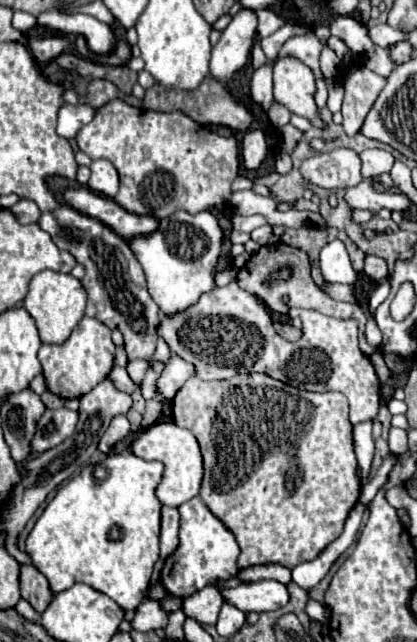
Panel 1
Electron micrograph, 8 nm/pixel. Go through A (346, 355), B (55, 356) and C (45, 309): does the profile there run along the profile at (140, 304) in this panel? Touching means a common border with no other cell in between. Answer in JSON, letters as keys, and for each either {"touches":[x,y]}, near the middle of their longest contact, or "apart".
{"A":{"touches":[157,326]},"B":{"touches":[99,320]},"C":{"touches":[86,296]}}

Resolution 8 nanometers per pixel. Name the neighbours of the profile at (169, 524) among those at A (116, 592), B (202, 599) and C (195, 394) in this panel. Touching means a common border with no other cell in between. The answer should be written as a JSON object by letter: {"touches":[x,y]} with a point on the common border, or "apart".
{"A":{"touches":[159,530]},"B":"apart","C":"apart"}

